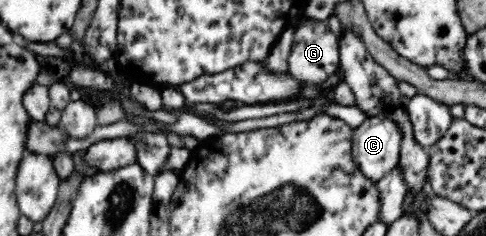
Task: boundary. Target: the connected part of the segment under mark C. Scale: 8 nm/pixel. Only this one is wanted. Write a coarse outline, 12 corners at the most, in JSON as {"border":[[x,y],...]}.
{"border":[[373,116],[353,128],[351,156],[379,182],[398,165],[401,130]]}

